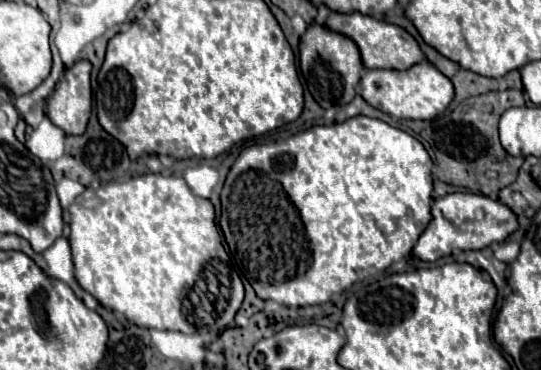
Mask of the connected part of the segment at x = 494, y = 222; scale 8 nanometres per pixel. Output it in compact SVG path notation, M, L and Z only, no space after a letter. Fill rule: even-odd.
M451 193L433 201L431 221L421 233L413 255L425 261L437 261L439 257L451 255L453 249L485 249L491 243L505 241L519 229L517 215L499 199L491 199L479 193Z

